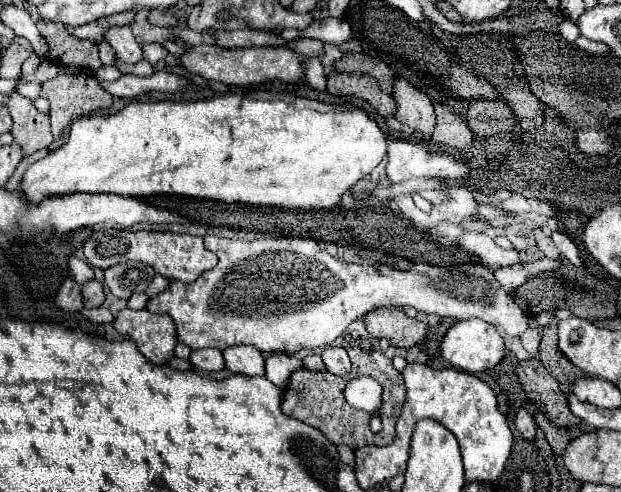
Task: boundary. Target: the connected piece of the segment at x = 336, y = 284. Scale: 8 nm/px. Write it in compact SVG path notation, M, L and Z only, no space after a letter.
M206 236L204 238L204 244L208 250L216 252L218 256L218 264L214 266L214 270L208 270L204 272L196 282L192 284L184 284L184 282L170 282L168 288L164 292L160 292L158 296L150 298L148 304L146 304L146 310L148 312L166 312L170 314L170 318L174 320L174 326L176 326L176 338L178 342L190 346L192 350L198 350L198 348L218 348L218 350L224 350L228 346L236 346L236 344L252 344L256 346L258 350L262 352L284 352L284 354L290 354L290 352L298 352L298 350L318 350L318 348L324 348L328 344L332 344L344 330L350 322L354 322L356 318L368 314L372 308L380 308L380 306L398 306L398 308L404 308L404 306L414 306L416 310L424 312L424 314L436 314L436 316L446 316L446 318L454 318L454 320L466 320L466 318L480 318L492 326L498 326L502 328L504 332L508 332L510 336L520 336L524 334L524 330L528 328L528 318L526 314L516 306L514 298L508 296L500 284L494 280L494 274L484 268L484 266L474 266L474 264L464 264L464 266L448 266L448 268L440 268L440 266L432 266L432 264L416 264L412 270L404 272L404 270L398 270L398 268L392 268L392 266L386 266L386 264L346 264L346 262L340 262L336 258L332 258L324 248L320 248L318 242L310 240L310 238L274 238L274 240L252 240L252 242L244 242L244 240L230 240L230 238L218 238L218 236Z

